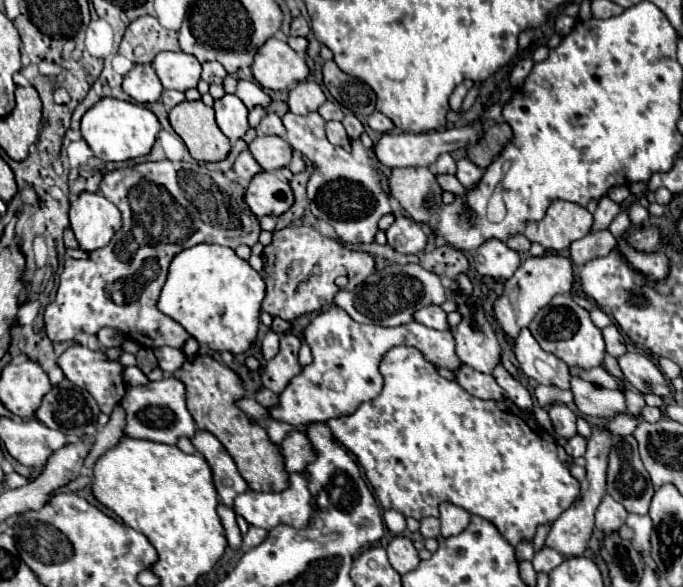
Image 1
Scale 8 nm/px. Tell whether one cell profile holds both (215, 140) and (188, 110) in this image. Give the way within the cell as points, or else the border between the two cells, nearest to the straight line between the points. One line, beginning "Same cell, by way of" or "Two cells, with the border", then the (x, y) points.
Same cell, by way of (207, 137)

